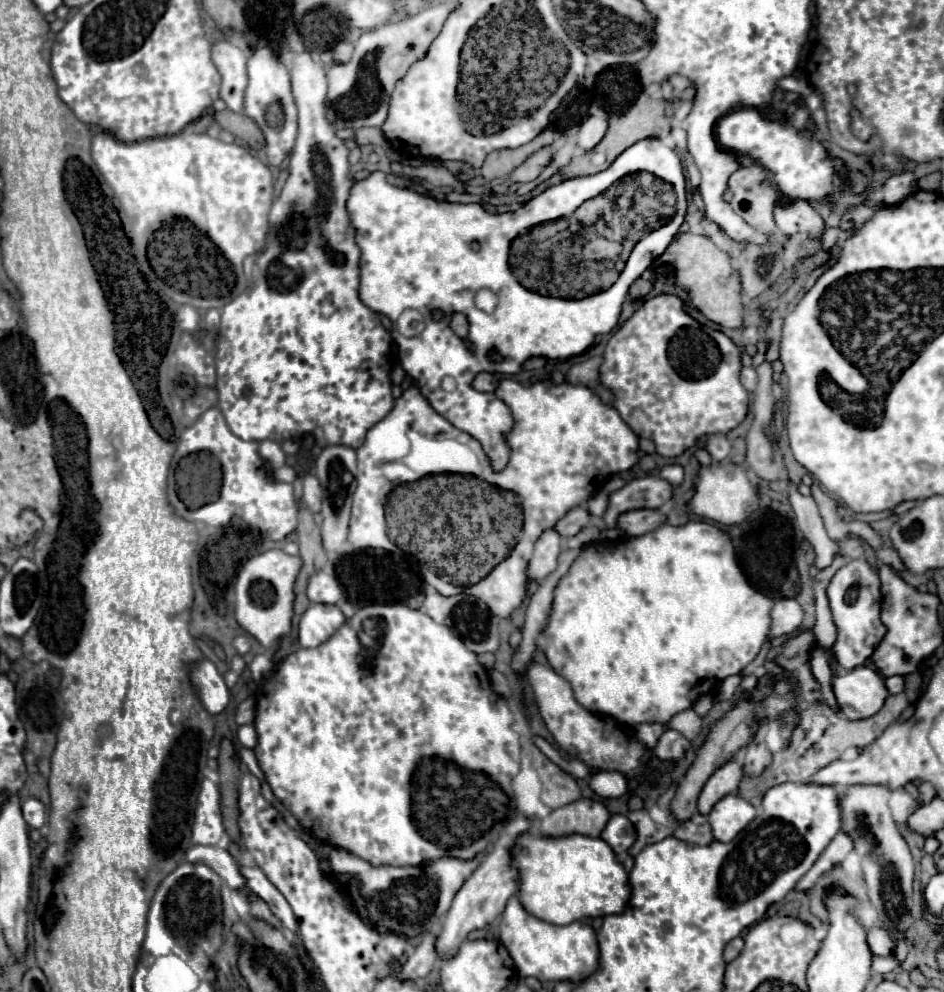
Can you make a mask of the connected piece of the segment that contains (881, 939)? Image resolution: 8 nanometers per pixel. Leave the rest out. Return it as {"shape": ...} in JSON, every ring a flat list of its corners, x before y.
{"shape":[[881,928,867,930,867,944,875,956,889,956,893,954,893,948,895,948,891,936]]}

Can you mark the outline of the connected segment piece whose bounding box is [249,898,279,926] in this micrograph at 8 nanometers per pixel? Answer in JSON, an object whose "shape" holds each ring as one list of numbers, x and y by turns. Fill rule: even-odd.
{"shape":[[251,898,249,902,251,902,251,916,255,916,255,918,263,918,263,920,271,922,273,926,279,926,279,920,271,914,269,906,267,906,263,900,259,900,259,898]]}

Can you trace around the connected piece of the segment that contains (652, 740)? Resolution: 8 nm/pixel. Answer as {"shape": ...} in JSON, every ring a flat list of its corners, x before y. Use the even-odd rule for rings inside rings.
{"shape":[[659,722,633,726,633,734,635,734,635,738,639,738,639,742,643,742,647,748,655,748,659,736,661,736,665,730,669,730,667,724,659,724]]}

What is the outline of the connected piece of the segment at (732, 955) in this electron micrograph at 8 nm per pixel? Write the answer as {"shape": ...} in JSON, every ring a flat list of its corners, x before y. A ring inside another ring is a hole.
{"shape":[[733,938,729,944,727,944,727,948,725,948,725,954,723,954,723,958,725,958,725,962,733,962,739,954,741,954,741,950,743,950,743,938]]}

